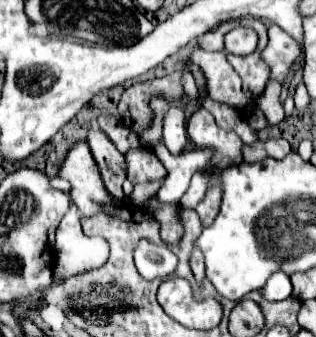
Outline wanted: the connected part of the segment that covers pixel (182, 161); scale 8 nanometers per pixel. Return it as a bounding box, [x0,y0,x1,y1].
[154,143,214,203]

